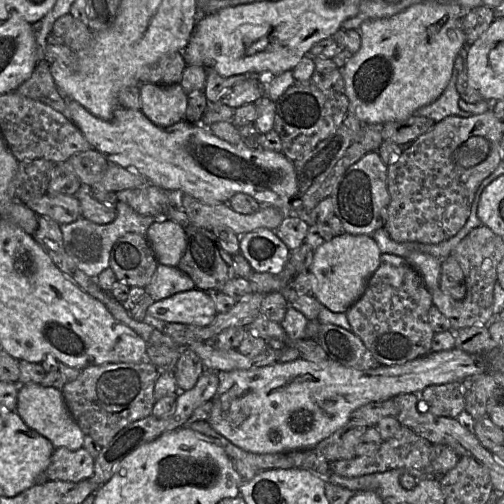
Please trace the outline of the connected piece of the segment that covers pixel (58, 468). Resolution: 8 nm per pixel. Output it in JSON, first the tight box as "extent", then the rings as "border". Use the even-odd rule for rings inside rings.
{"extent":[47,447,94,482],"border":[[[66,447],[55,449],[48,469],[47,478],[79,482],[89,479],[94,473],[94,458],[84,448],[70,450]]]}

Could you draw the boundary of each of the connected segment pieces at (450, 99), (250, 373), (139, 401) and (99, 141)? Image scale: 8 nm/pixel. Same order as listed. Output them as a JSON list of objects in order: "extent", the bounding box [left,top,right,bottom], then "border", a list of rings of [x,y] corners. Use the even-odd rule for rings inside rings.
[{"extent":[416,54,472,123],"border":[[[465,54],[455,59],[451,78],[442,94],[432,103],[419,108],[416,115],[432,119],[435,123],[448,116],[470,117],[472,114],[460,109],[460,94],[456,87],[457,76],[465,67]]]},{"extent":[207,347,485,454],"border":[[[456,347],[446,351],[432,351],[402,365],[380,365],[368,370],[344,367],[331,359],[314,363],[298,358],[287,363],[276,362],[248,370],[219,372],[220,383],[212,399],[212,411],[207,421],[218,433],[249,452],[269,454],[315,448],[322,440],[345,426],[352,413],[363,405],[386,401],[400,394],[419,395],[428,386],[461,382],[469,376],[485,372],[485,364],[479,355],[468,354]]]},{"extent":[62,361,159,447],"border":[[[149,361],[88,366],[75,380],[64,384],[62,393],[83,433],[90,435],[103,447],[130,423],[152,415],[158,375],[159,370]]]},{"extent":[67,98,298,217],"border":[[[67,98],[70,120],[79,128],[91,146],[104,154],[110,164],[117,164],[127,170],[133,170],[142,175],[149,184],[165,191],[181,191],[199,201],[215,205],[229,204],[229,200],[237,193],[252,196],[260,205],[270,205],[279,209],[283,217],[295,215],[291,201],[298,192],[298,183],[293,161],[282,152],[251,149],[243,144],[233,145],[211,133],[198,123],[190,123],[185,119],[169,127],[159,127],[149,120],[141,110],[118,106],[111,120],[103,120],[77,101]]]}]

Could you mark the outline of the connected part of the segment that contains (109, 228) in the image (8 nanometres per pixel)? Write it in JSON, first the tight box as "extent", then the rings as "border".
{"extent":[60,201,167,278],"border":[[[121,201],[116,203],[115,210],[115,219],[107,224],[95,223],[80,217],[71,223],[60,225],[63,245],[67,254],[73,259],[79,269],[92,278],[96,278],[99,273],[109,267],[110,251],[119,237],[127,233],[136,233],[145,236],[151,224],[167,220],[165,216],[159,218],[151,215],[140,215],[127,203]]]}

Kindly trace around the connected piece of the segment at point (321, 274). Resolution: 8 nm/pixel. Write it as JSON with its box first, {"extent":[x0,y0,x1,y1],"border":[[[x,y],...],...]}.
{"extent":[309,232,381,313],"border":[[[345,232],[322,244],[314,251],[309,269],[316,278],[314,297],[329,310],[346,313],[364,294],[370,278],[380,265],[381,255],[376,241],[369,235],[352,235]]]}

